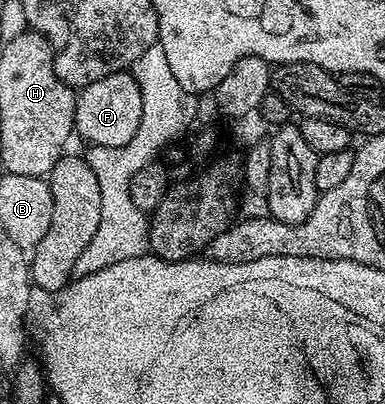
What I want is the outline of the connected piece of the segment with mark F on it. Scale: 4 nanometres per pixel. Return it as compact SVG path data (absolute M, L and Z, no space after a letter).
M134 73L110 74L82 87L75 99L75 130L91 146L124 146L141 124L143 97Z

